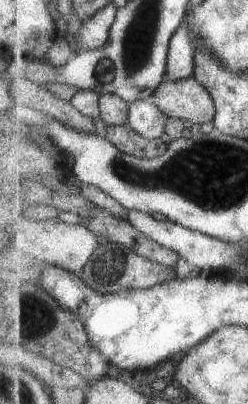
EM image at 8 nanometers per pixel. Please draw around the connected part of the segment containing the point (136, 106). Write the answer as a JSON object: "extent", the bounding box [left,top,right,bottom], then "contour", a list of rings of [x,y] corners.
{"extent":[127,98,166,140],"contour":[[[152,98],[132,101],[128,109],[127,126],[148,140],[156,140],[166,131],[166,118]]]}

